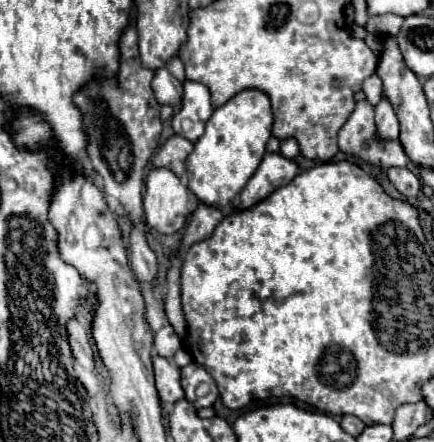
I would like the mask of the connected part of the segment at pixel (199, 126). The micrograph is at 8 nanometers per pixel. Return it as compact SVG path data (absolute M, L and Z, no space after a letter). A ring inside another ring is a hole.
M185 82L185 94L183 94L183 106L173 116L173 130L175 134L195 142L203 130L207 120L213 114L213 104L209 98L209 88L199 82ZM183 120L189 120L191 126L185 126Z

